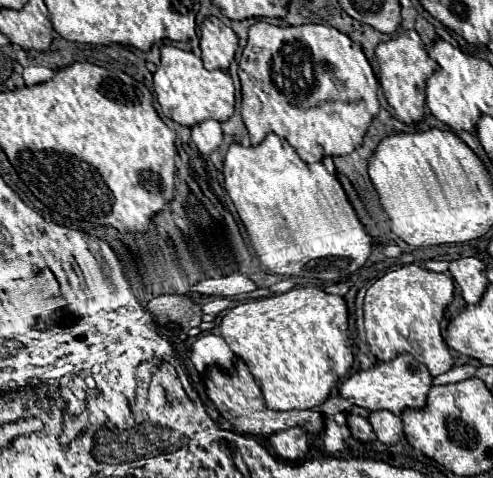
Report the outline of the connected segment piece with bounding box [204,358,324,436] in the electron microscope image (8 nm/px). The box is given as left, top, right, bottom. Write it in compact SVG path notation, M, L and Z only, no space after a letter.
M240 358L234 360L234 372L226 372L226 370L222 370L218 366L208 366L204 378L206 378L206 388L208 388L208 398L214 402L214 406L222 414L222 418L226 418L234 426L234 430L240 432L240 434L258 436L258 432L260 432L260 434L268 436L268 434L292 428L296 424L302 426L308 434L320 434L322 428L324 428L320 412L314 412L314 410L274 412L274 410L266 408L262 392L260 392L258 384L256 384L254 376L250 374L248 366Z

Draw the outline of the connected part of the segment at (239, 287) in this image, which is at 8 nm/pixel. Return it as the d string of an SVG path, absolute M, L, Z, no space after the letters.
M236 271L229 276L224 276L224 278L202 280L202 282L194 284L192 290L200 292L200 294L206 294L206 296L230 298L230 296L236 296L236 294L244 294L244 292L256 290L256 284L248 276Z

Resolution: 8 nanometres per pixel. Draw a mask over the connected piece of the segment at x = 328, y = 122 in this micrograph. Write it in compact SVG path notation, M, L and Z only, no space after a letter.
M256 22L250 32L248 32L248 44L242 52L242 58L240 58L240 64L238 64L238 76L240 76L240 84L242 84L242 120L250 132L250 142L256 146L264 140L264 136L268 132L274 132L278 134L280 138L288 140L296 152L300 154L300 158L308 164L312 162L320 162L322 158L326 156L344 156L344 154L350 154L354 152L360 144L362 144L362 138L372 122L372 118L378 114L380 110L380 104L378 104L378 80L372 72L372 66L368 64L362 48L352 42L346 34L338 32L336 28L328 28L328 26L320 26L320 24L304 24L304 26L274 26L274 24L268 24L268 22Z

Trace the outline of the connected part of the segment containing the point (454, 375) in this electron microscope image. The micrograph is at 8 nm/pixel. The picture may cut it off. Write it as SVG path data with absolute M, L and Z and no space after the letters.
M466 364L466 366L456 366L456 368L450 368L448 372L440 374L434 378L434 384L456 384L456 382L462 382L466 378L472 378L476 374L476 368Z

